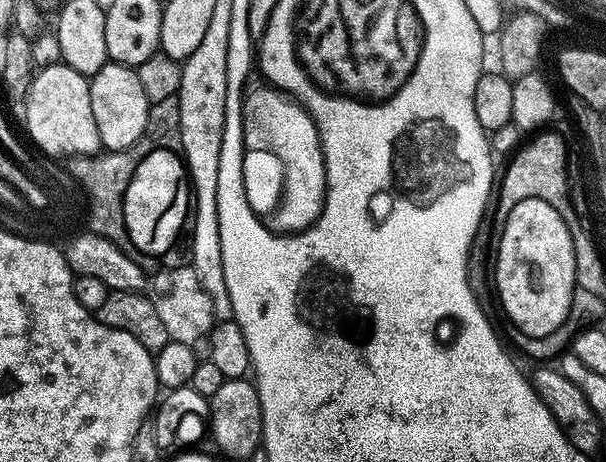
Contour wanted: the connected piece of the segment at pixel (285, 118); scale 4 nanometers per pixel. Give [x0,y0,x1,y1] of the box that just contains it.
[243,86,327,233]

